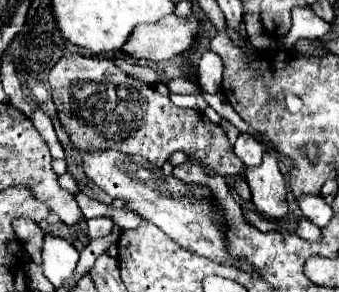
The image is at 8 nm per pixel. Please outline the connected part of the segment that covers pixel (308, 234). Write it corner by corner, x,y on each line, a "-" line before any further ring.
300,219
300,221
296,223
294,233
296,233
298,237
302,237
302,239
308,239
308,241
314,241
314,239
320,237
320,229
314,227
314,225
312,225
310,221
306,221
306,219

